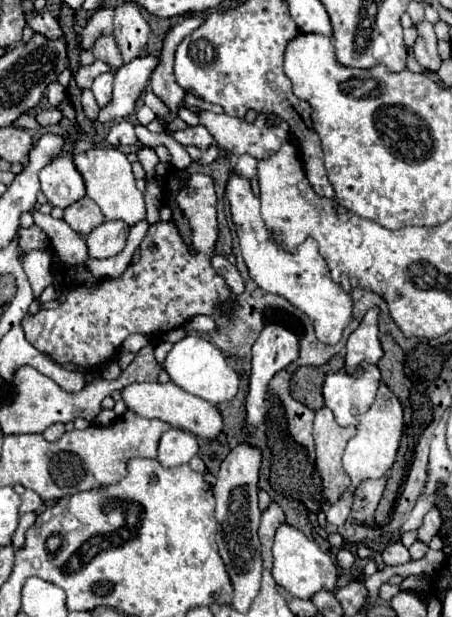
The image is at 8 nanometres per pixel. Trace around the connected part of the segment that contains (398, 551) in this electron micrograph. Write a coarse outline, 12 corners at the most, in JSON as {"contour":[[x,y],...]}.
{"contour":[[397,541],[383,549],[385,565],[411,561],[409,549]]}

